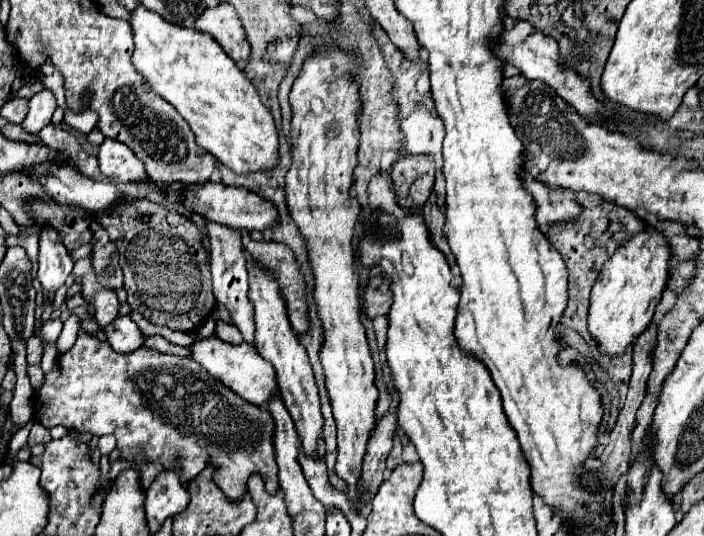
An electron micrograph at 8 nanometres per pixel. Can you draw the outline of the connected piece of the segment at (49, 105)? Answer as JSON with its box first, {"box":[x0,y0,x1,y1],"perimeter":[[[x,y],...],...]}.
{"box":[21,90,57,134],"perimeter":[[[43,90],[43,92],[35,94],[29,100],[29,112],[27,112],[27,118],[23,120],[21,128],[27,134],[39,134],[51,122],[51,116],[53,116],[55,108],[57,108],[55,96],[49,90]]]}

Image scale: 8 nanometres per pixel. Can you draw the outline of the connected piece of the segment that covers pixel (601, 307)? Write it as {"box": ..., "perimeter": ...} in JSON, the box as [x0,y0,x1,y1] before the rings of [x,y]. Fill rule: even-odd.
{"box":[589,230,669,358],"perimeter":[[[649,230],[625,240],[607,260],[591,290],[589,308],[589,334],[595,338],[601,354],[611,358],[623,354],[651,324],[655,306],[667,286],[669,260],[669,242],[661,232],[651,234]]]}

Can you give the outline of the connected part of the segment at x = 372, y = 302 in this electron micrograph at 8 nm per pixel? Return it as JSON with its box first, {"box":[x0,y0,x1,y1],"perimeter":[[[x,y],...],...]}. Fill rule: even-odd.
{"box":[363,276,391,318],"perimeter":[[[375,276],[367,282],[365,292],[363,292],[363,306],[365,306],[365,314],[367,318],[375,318],[381,314],[387,314],[391,308],[391,292],[389,292],[389,284],[387,280],[383,280],[381,276]]]}

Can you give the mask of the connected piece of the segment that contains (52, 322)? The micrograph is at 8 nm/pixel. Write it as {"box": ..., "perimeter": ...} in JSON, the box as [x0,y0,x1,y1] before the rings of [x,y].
{"box":[35,318,63,346],"perimeter":[[[49,318],[49,320],[39,322],[39,326],[35,328],[35,334],[41,338],[43,346],[47,346],[59,338],[61,330],[63,330],[63,322],[59,318]]]}

